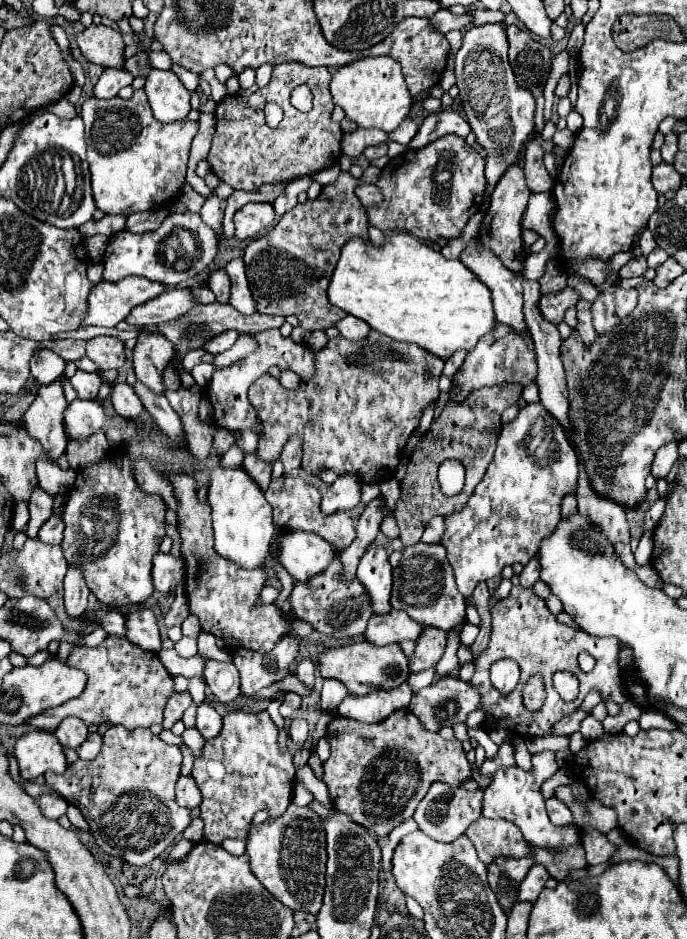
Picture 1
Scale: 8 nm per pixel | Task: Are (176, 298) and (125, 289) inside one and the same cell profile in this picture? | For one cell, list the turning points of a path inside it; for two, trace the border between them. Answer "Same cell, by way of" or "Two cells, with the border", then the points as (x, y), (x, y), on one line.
Two cells, with the border (124, 321), (130, 315), (132, 308), (156, 299), (156, 296), (165, 292), (166, 288)

